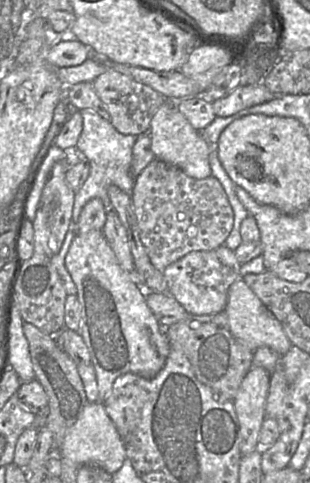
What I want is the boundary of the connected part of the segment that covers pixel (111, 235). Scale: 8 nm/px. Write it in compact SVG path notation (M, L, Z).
M113 207L107 211L106 221L102 231L120 266L130 274L134 272L134 259L131 253L127 231Z

